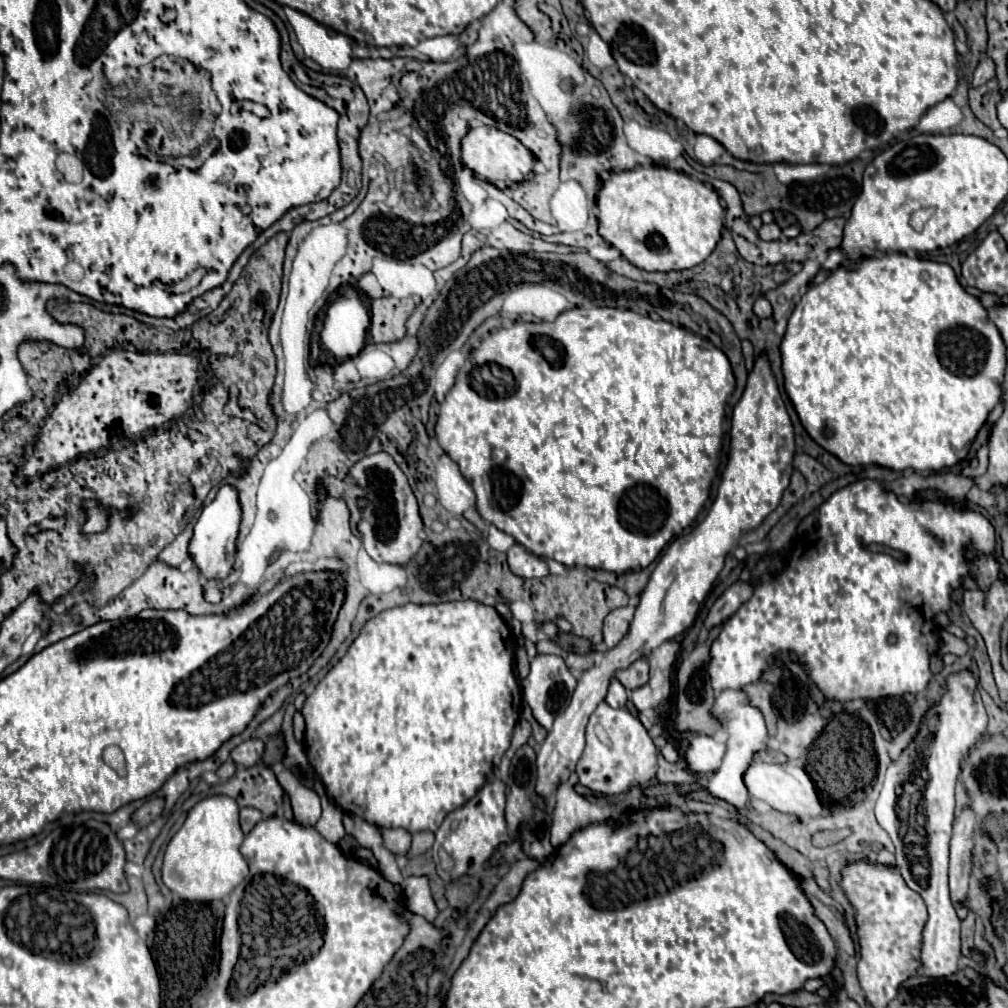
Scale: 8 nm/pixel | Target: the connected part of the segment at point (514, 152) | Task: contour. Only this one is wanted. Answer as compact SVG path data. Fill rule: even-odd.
M482 125L482 127L470 127L466 137L462 139L462 163L488 181L510 179L514 183L520 183L532 171L534 155L516 137L496 127Z

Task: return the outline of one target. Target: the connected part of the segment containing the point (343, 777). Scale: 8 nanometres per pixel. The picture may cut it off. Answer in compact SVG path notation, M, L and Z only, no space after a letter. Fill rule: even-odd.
M452 601L452 603L430 603L430 605L402 605L394 609L386 609L374 619L370 619L358 637L348 647L346 655L326 673L326 677L316 685L314 693L306 699L302 713L306 719L306 755L316 775L322 779L326 793L334 797L336 805L350 813L366 819L372 825L380 827L402 827L410 833L418 831L436 831L444 817L462 807L476 791L486 783L488 775L500 765L502 755L510 747L512 729L518 721L522 691L520 683L514 675L514 651L516 639L498 611L490 605L482 605L478 601Z

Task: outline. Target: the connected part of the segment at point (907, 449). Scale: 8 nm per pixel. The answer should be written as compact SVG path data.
M904 253L864 257L860 261L852 261L828 271L826 277L818 283L810 283L788 317L788 327L780 343L780 353L786 393L794 403L794 409L808 435L846 465L882 465L894 471L940 471L958 465L968 455L976 433L986 423L988 413L998 403L1006 369L1004 343L996 325L988 319L982 303L974 295L964 291L964 287L956 279L954 269L946 263L908 257Z

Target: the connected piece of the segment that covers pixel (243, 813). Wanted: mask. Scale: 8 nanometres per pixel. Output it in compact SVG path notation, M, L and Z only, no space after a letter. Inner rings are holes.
M242 807L240 809L240 825L244 833L250 833L250 829L256 825L256 821L262 819L262 813L258 809L252 807Z

